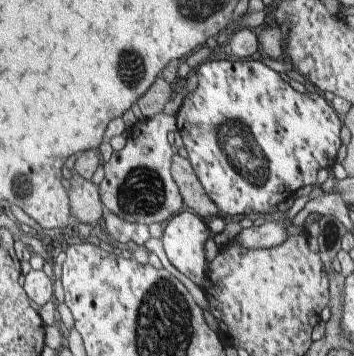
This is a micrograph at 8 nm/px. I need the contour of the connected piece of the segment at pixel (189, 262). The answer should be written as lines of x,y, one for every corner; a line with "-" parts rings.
185,210
177,213
166,222
164,235
162,235
162,243
166,252
166,257
170,263
189,277
196,285
202,287
206,281
206,248
205,244
208,237
213,234
209,227
191,210

